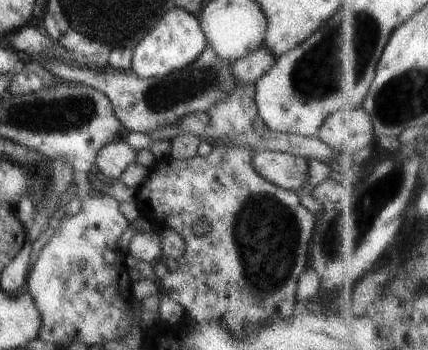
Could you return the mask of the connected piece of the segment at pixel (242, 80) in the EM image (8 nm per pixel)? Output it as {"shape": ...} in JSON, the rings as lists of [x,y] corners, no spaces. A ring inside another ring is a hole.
{"shape":[[[261,47],[249,56],[236,60],[232,65],[233,76],[235,76],[238,86],[254,84],[273,66],[275,59],[273,54],[269,54],[265,48]]]}

